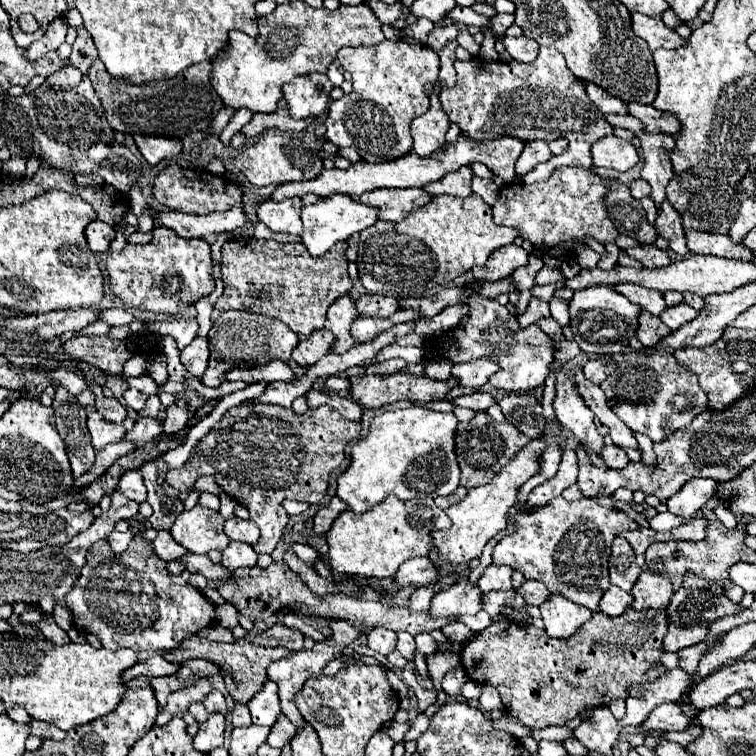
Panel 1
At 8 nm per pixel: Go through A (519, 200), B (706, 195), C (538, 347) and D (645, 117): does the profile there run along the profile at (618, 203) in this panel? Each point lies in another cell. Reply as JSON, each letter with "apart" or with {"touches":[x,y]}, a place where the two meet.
{"A":{"touches":[607,210]},"B":"apart","C":"apart","D":"apart"}

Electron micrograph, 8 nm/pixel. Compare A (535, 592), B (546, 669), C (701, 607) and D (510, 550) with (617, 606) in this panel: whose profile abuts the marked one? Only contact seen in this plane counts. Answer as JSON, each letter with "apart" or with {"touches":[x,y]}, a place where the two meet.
{"A":"apart","B":{"touches":[616,615]},"C":"apart","D":{"touches":[602,597]}}

